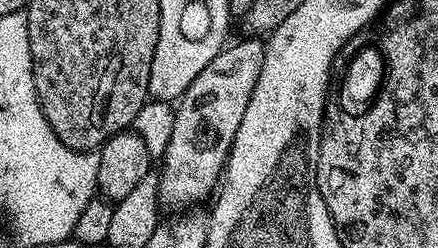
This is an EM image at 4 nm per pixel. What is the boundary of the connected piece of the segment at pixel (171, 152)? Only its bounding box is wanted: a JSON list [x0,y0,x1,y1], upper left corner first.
[158,39,264,210]

